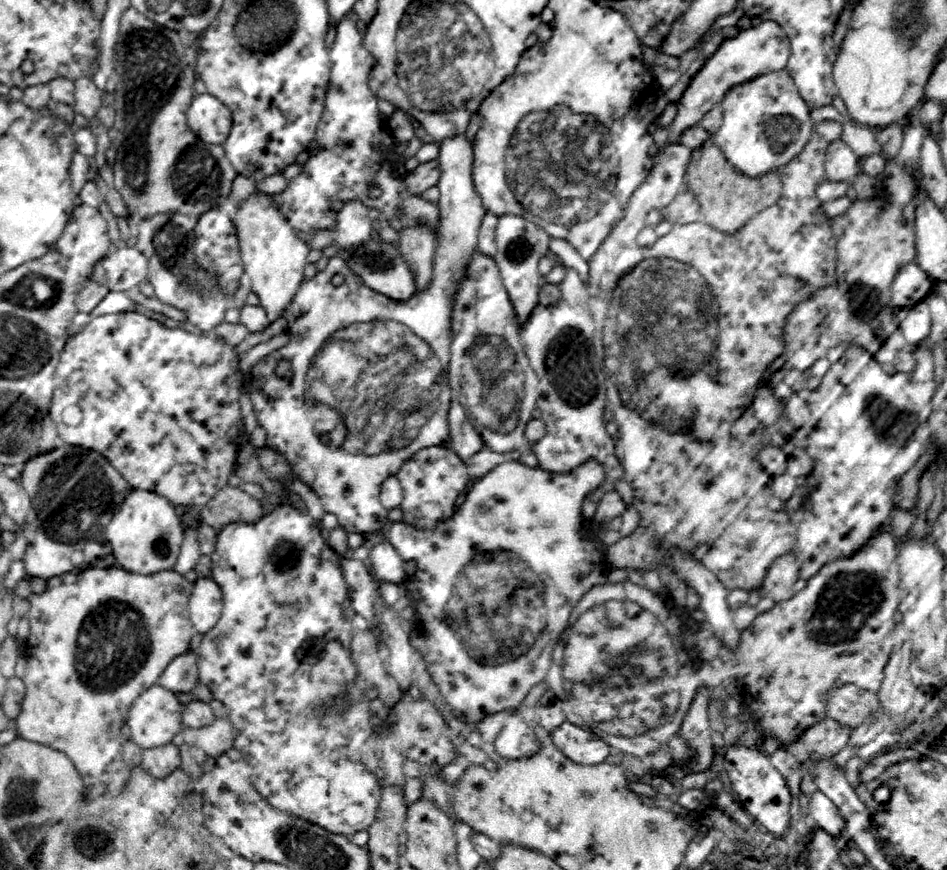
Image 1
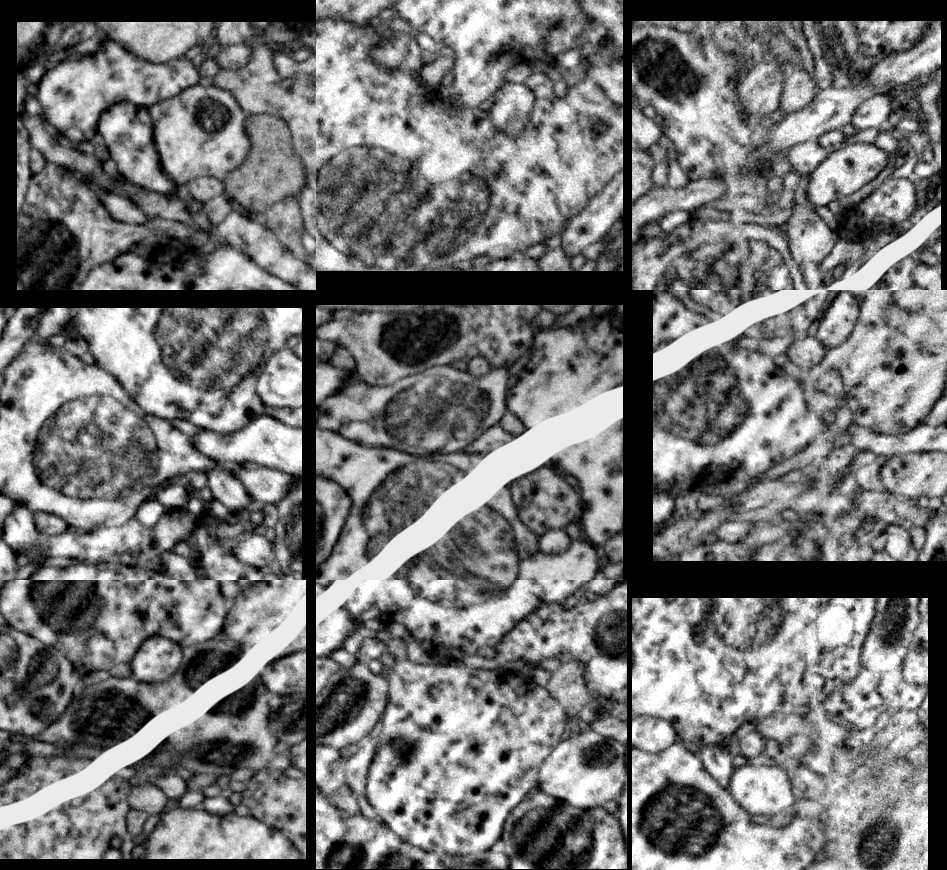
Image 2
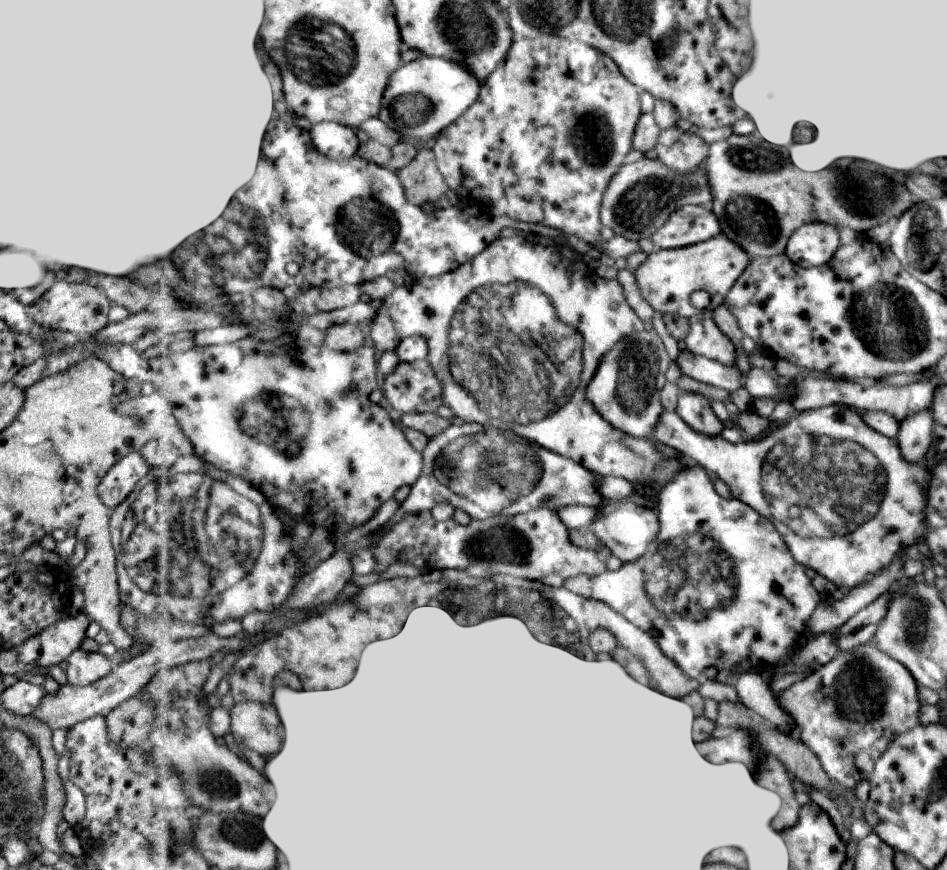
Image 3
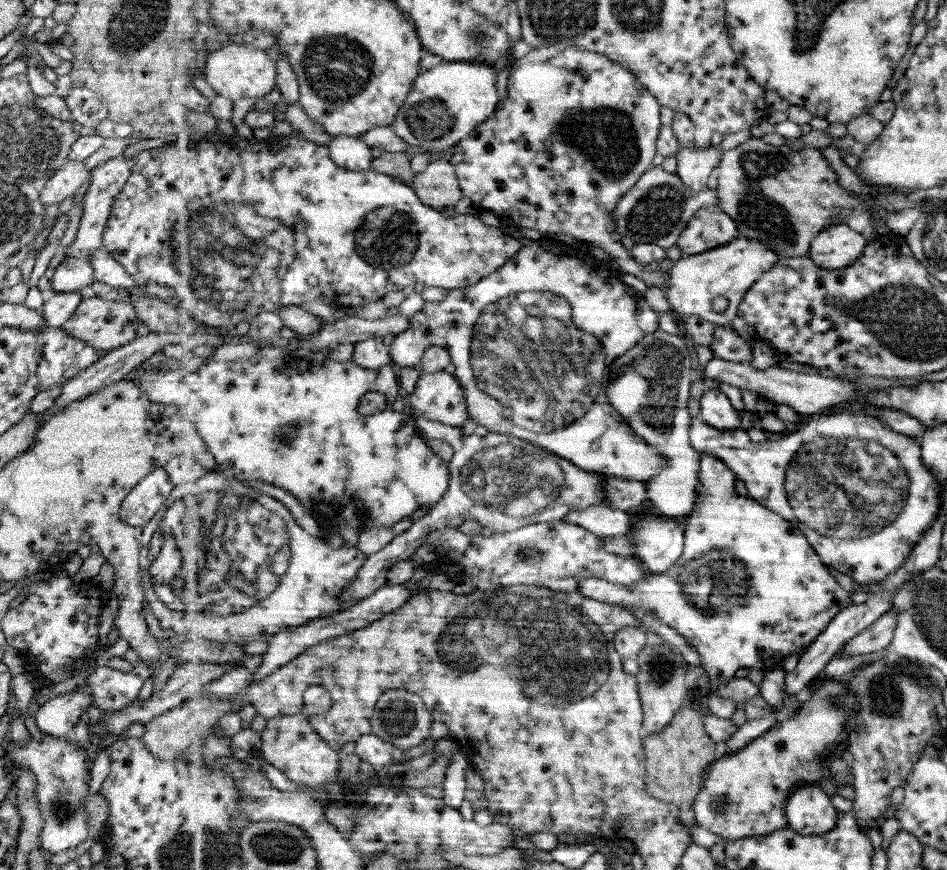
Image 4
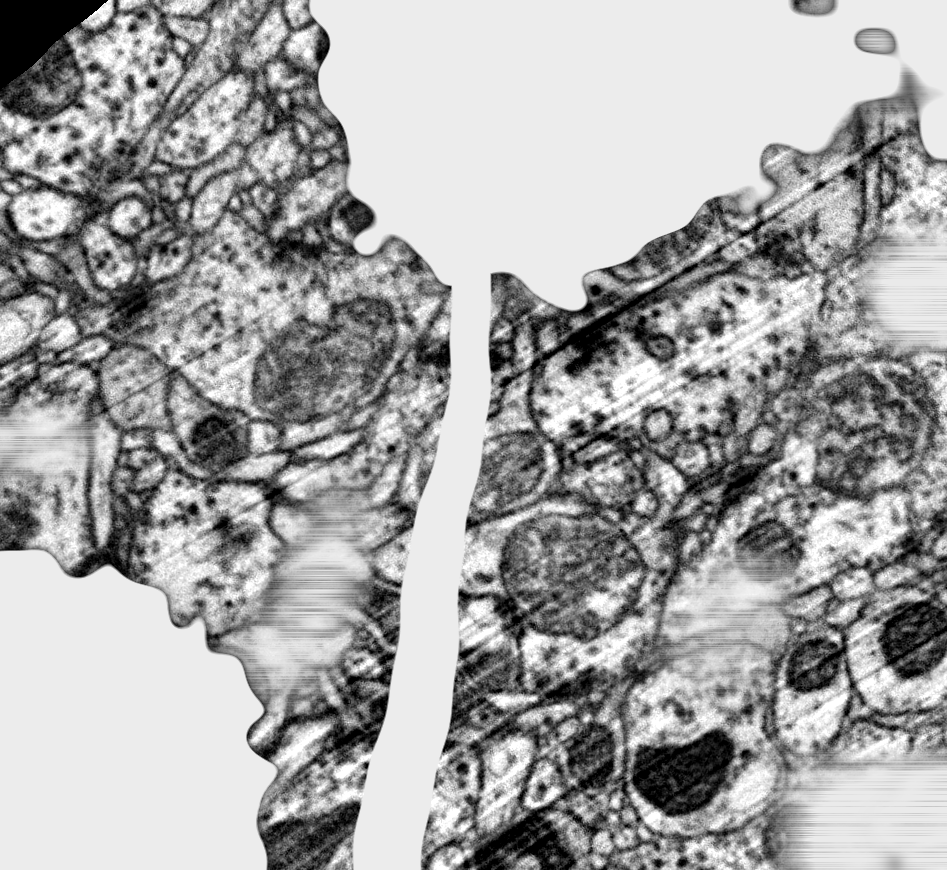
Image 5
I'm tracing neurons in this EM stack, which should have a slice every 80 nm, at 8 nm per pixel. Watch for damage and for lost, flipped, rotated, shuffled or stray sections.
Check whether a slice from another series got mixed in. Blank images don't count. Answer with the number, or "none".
none

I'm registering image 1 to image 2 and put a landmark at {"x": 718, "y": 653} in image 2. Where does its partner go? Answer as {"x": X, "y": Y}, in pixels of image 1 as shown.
{"x": 286, "y": 674}

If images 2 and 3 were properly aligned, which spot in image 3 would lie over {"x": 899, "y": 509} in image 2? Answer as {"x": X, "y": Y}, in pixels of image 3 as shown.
{"x": 93, "y": 277}

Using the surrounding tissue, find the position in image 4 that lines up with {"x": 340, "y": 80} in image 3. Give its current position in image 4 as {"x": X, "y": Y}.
{"x": 357, "y": 93}

